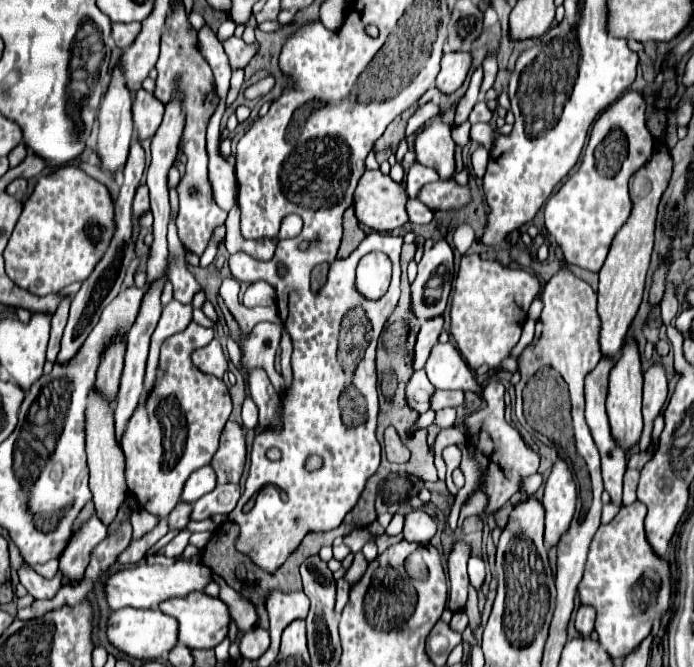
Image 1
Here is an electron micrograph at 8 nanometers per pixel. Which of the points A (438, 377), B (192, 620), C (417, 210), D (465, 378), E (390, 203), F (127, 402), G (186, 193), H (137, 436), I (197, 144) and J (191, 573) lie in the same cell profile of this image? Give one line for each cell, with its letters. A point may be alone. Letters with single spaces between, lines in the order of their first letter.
A D
B
C
E
F
G I
H
J

